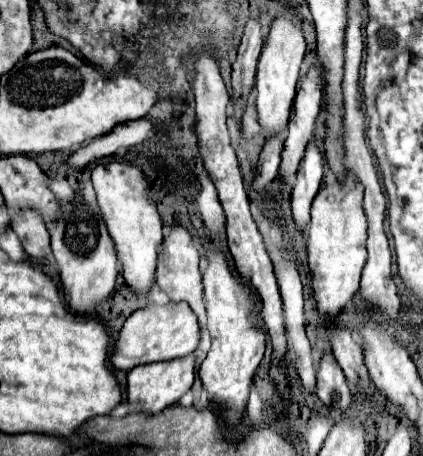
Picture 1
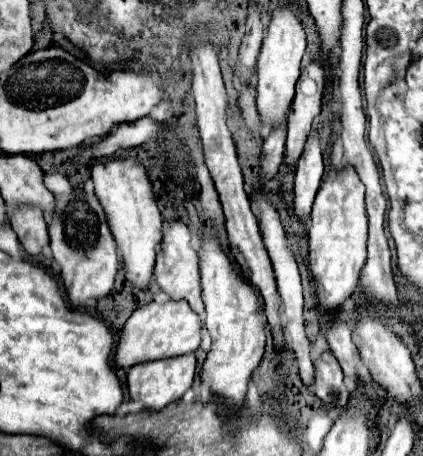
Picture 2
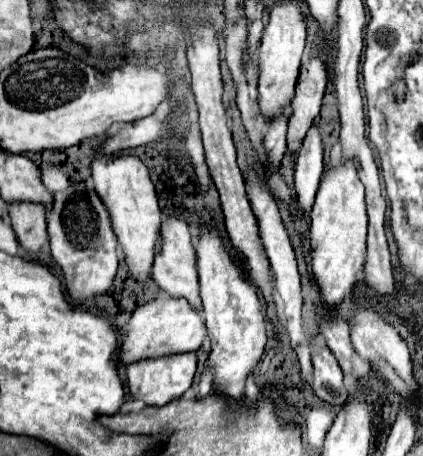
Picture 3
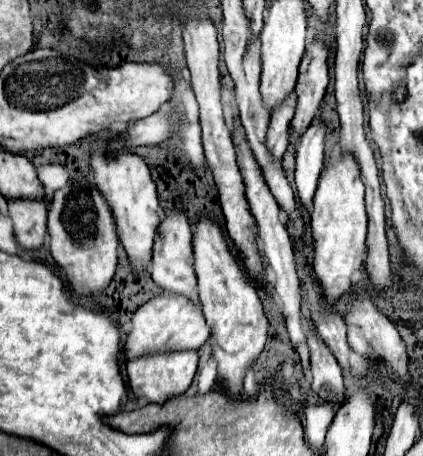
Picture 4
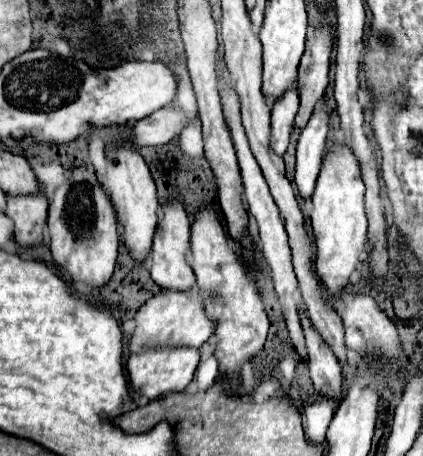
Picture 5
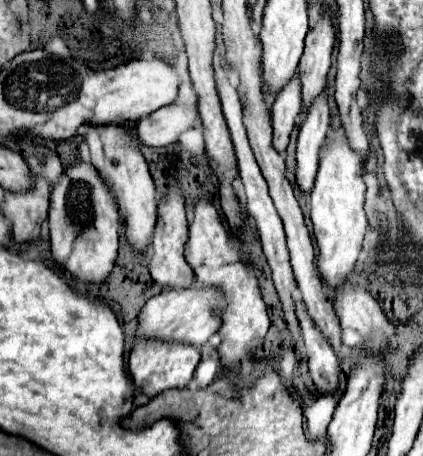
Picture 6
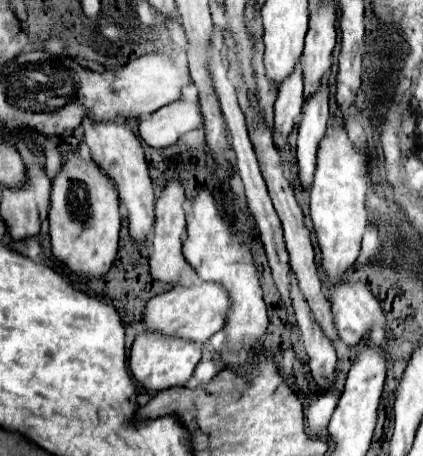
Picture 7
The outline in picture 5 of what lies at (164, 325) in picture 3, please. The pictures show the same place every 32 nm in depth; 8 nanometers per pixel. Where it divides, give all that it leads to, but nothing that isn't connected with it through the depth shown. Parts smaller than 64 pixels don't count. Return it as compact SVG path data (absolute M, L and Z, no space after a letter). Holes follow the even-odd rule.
M166 290L156 294L154 298L150 298L136 314L136 330L130 338L130 352L136 352L136 348L144 346L144 344L172 344L172 346L192 346L192 348L200 348L216 330L216 322L208 318L206 310L206 300L202 298L200 290L190 290L190 292L174 292L174 290Z

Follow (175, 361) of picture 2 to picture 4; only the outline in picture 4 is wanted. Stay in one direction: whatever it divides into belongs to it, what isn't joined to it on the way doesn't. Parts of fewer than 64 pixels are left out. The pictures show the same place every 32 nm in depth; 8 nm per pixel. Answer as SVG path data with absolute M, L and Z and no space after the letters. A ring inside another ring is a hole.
M176 350L176 352L156 352L156 354L144 354L138 358L130 358L126 362L128 382L136 396L146 398L148 402L162 404L168 400L168 396L184 394L194 378L198 366L198 352L196 350Z

